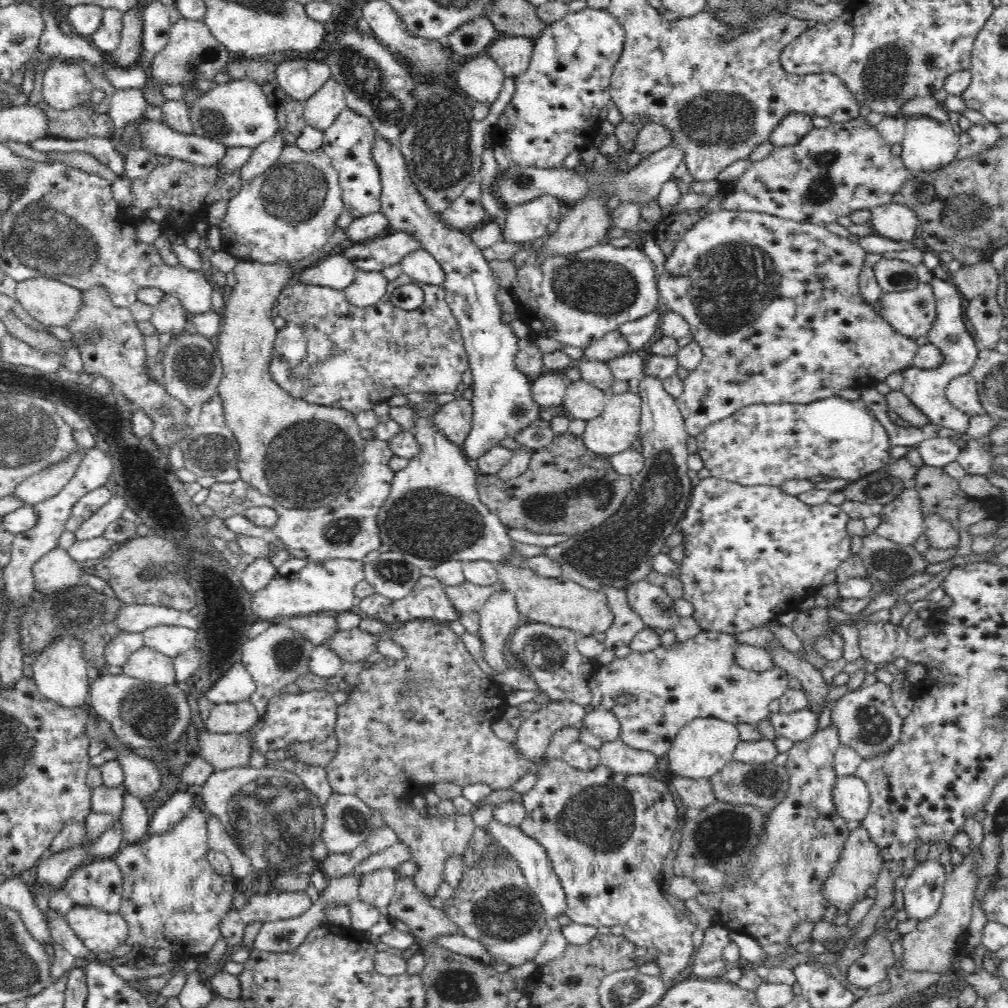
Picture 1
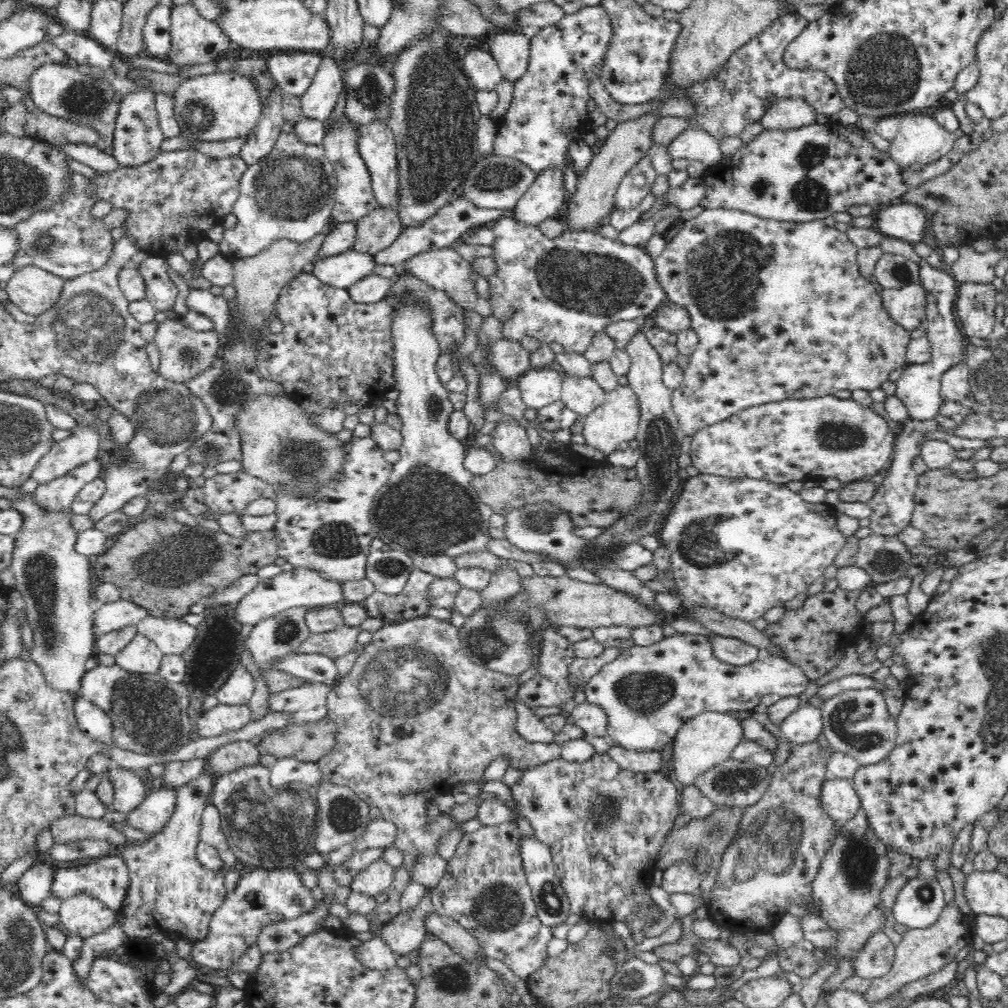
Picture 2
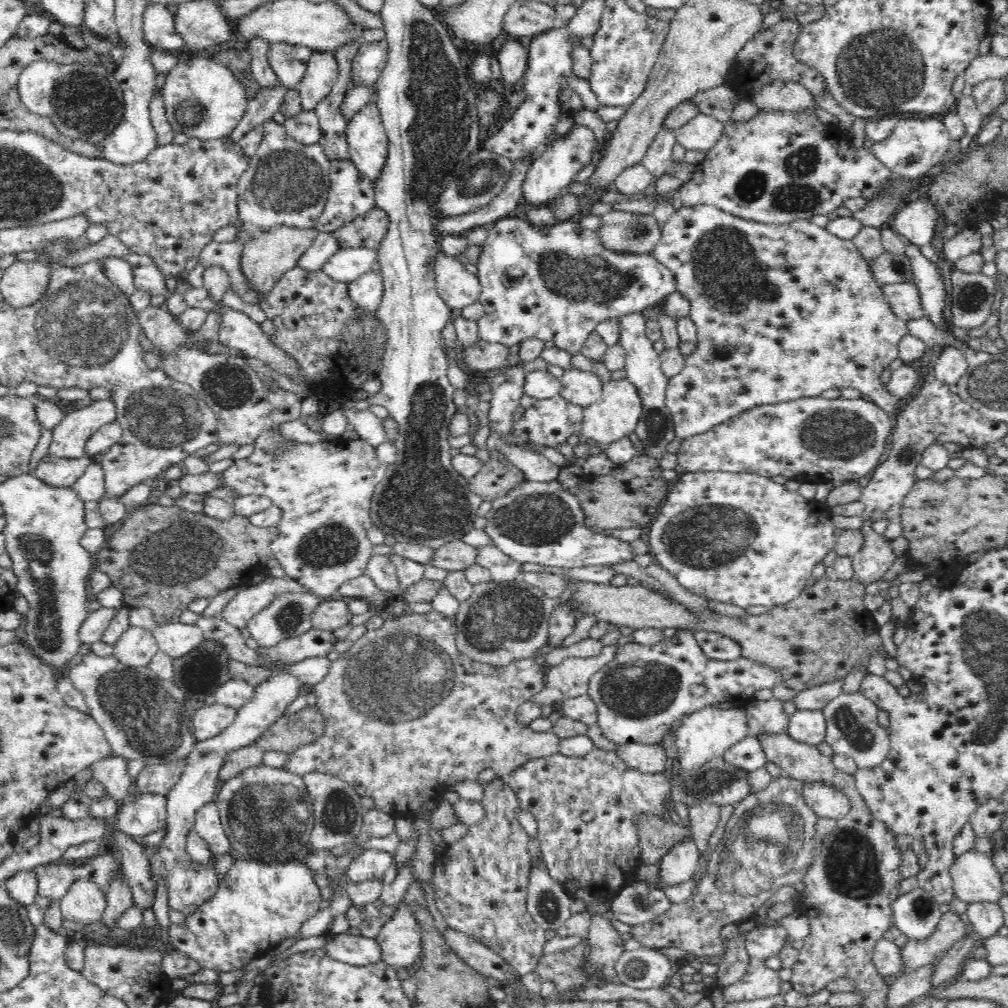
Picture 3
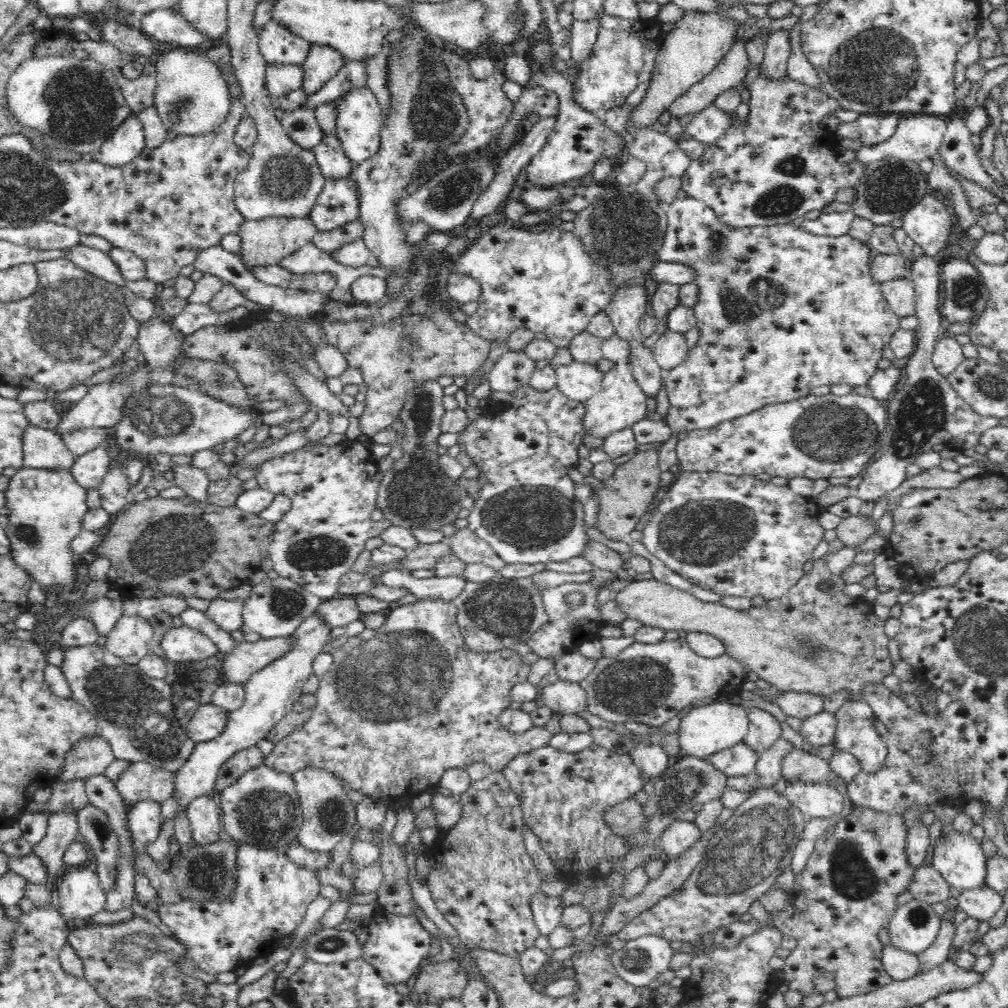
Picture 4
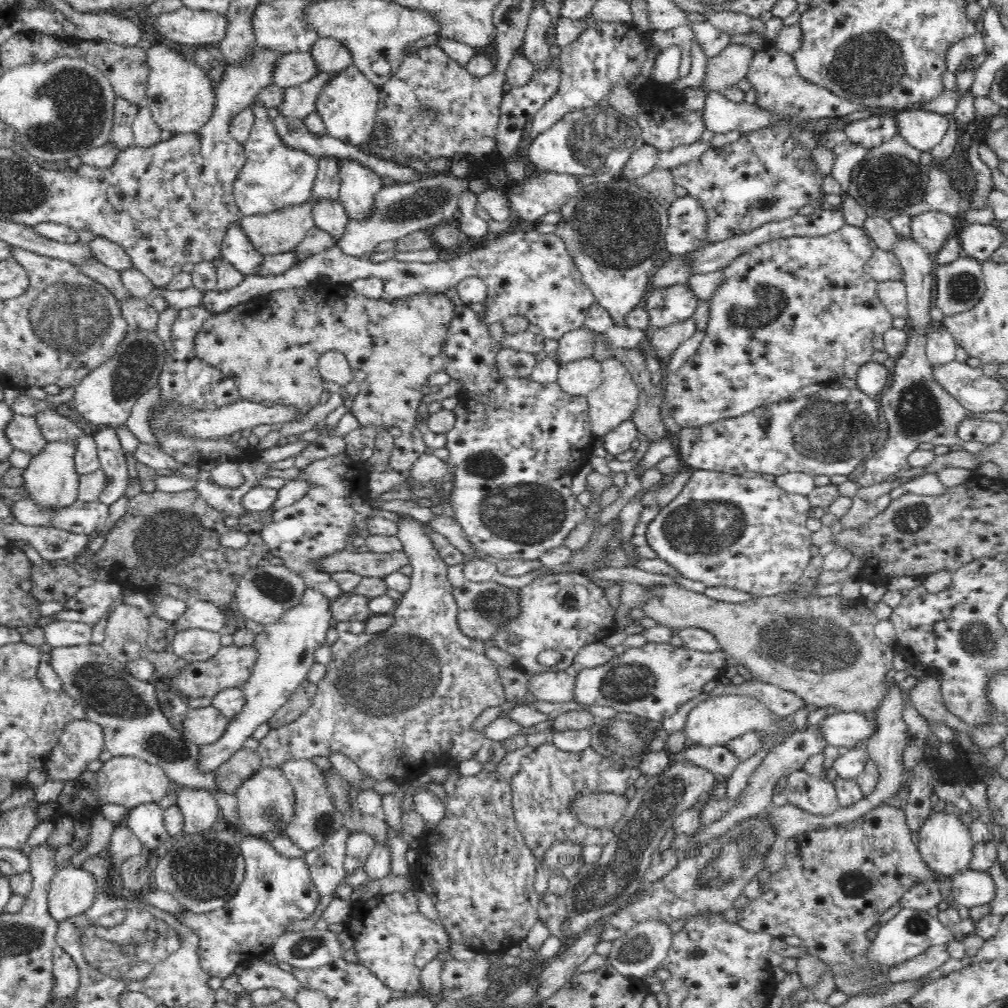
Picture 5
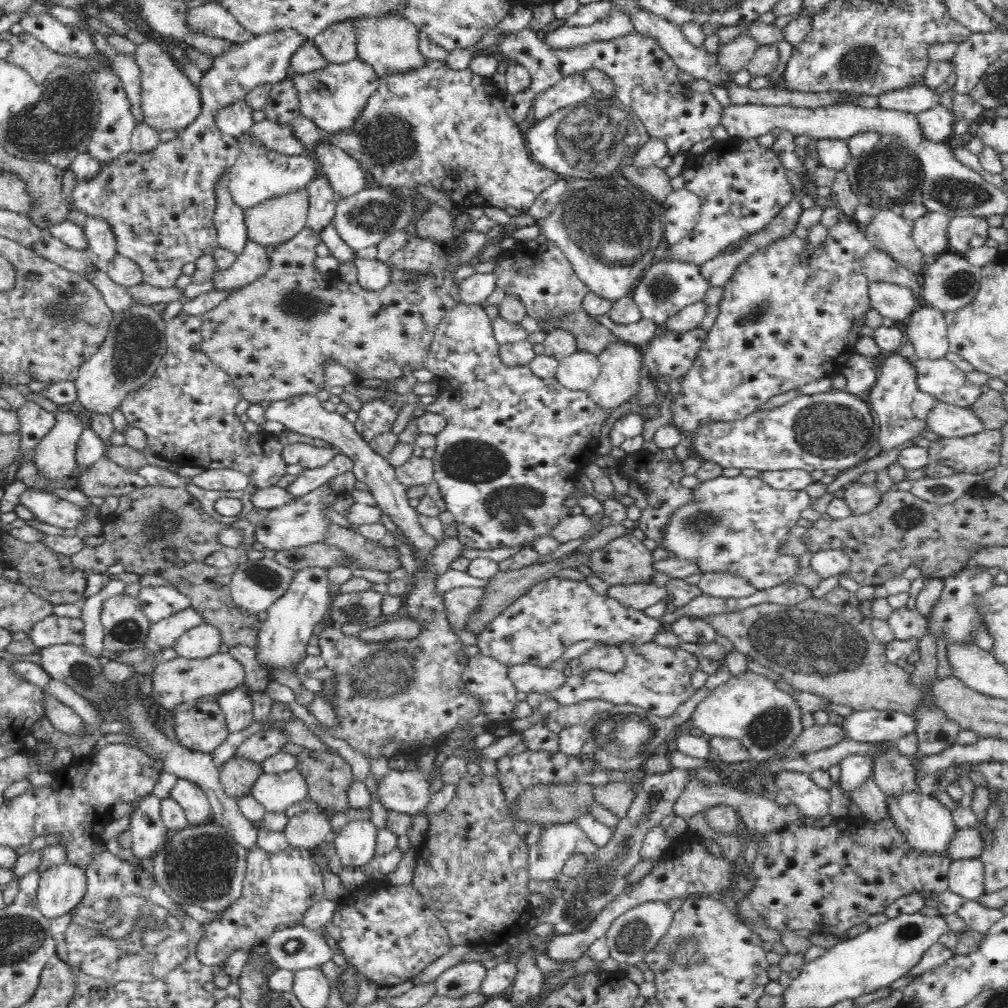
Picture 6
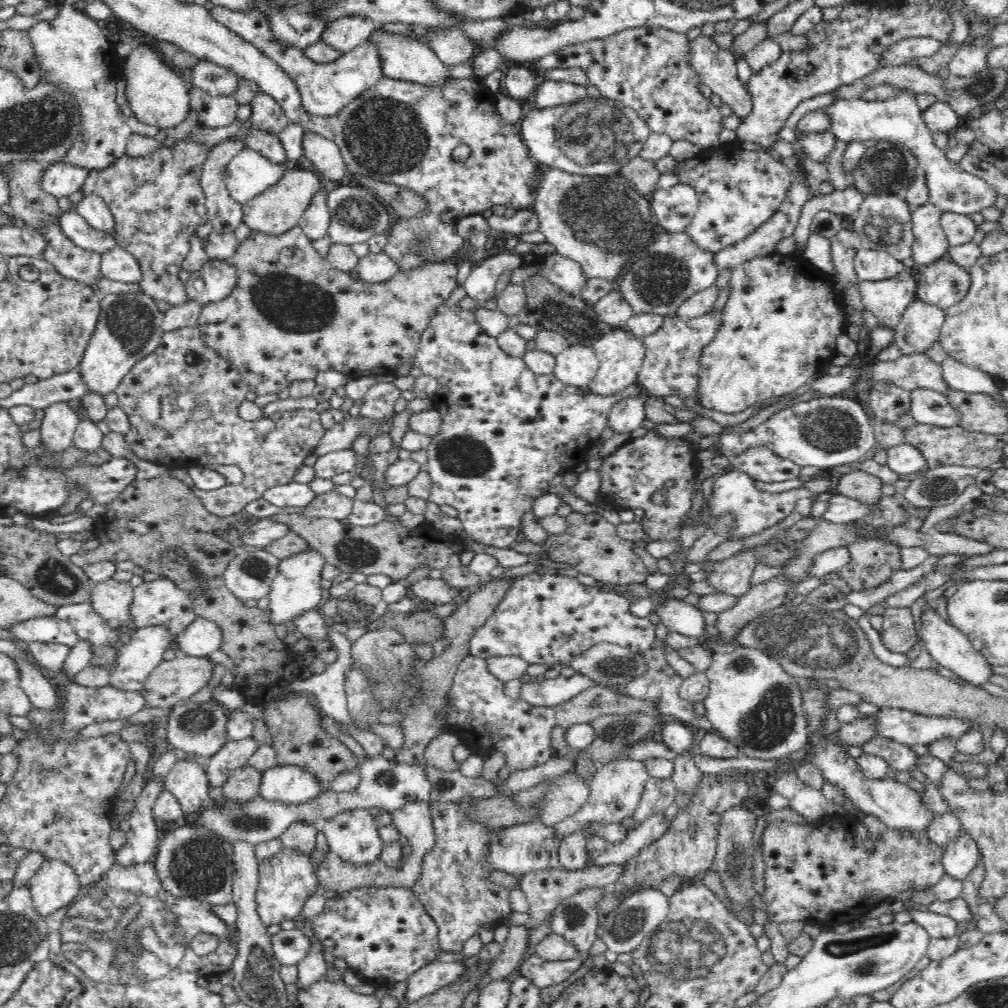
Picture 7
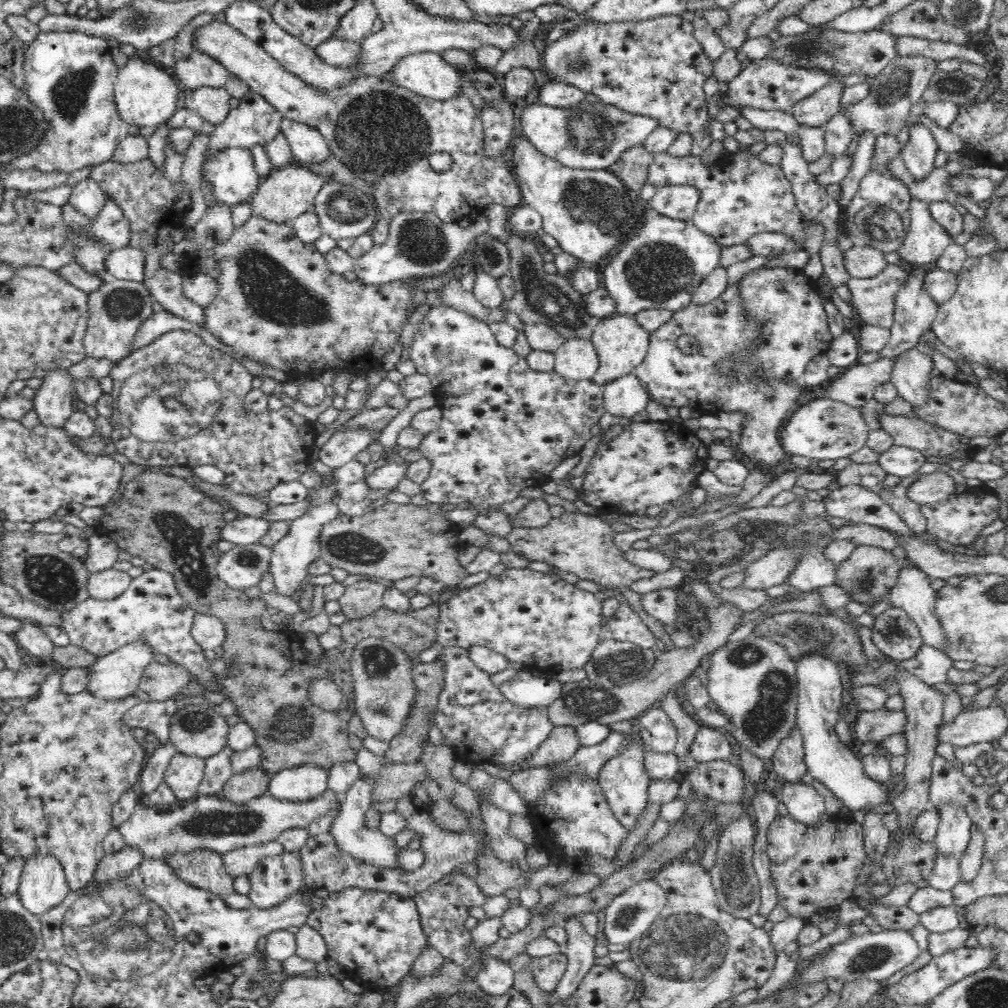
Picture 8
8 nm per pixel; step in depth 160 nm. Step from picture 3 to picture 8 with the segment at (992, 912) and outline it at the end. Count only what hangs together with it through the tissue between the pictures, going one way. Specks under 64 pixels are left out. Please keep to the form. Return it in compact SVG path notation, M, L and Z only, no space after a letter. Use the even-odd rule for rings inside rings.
M948 802L937 810L940 813L940 826L934 840L937 852L942 856L953 854L961 859L970 842L972 826L970 817L963 810L963 806L958 806L953 802Z

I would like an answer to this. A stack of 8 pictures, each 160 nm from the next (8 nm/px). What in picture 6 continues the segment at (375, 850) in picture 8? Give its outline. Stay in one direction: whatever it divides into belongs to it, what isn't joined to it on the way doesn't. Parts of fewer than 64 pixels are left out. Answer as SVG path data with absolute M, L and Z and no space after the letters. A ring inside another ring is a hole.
M350 821L338 834L331 836L344 867L359 870L374 858L378 835L372 821Z

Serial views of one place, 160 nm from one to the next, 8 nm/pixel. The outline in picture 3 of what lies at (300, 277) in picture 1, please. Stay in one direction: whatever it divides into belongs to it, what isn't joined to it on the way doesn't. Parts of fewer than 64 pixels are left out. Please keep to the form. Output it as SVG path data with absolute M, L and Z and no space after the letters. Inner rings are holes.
M341 248L324 264L324 272L336 282L352 282L372 271L377 251L370 248Z

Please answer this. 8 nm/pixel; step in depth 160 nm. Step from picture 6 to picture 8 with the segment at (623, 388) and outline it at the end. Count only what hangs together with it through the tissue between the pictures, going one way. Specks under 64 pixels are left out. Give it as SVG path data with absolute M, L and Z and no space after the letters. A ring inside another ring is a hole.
M616 313L614 316L608 316L608 318L602 318L592 323L597 323L597 325L591 324L591 341L594 343L599 356L599 367L592 378L594 384L602 387L608 382L614 382L620 376L633 373L638 366L642 365L649 349L651 332L642 328L634 315L626 316Z

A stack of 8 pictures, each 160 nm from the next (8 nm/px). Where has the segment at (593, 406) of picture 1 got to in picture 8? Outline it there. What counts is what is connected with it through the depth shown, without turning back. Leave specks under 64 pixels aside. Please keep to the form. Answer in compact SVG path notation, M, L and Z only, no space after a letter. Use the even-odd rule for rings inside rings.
M576 336L566 338L553 353L554 371L568 380L591 380L598 370L598 351L591 340Z

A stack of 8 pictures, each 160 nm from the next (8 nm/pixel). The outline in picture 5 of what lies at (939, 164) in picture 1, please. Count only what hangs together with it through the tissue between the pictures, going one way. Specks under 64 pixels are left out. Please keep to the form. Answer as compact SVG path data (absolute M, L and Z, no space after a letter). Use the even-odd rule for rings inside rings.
M922 108L895 111L894 115L898 121L898 134L920 152L928 152L938 146L950 128L945 115ZM847 139L843 144L835 146L832 151L836 154L836 159L831 175L841 184L845 196L852 182L852 170L864 160L868 149Z

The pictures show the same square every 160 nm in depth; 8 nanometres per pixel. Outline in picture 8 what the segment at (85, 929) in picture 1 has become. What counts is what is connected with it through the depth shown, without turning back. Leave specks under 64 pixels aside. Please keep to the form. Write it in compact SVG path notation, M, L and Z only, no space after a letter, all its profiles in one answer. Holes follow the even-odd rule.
M52 855L30 856L20 876L18 895L22 905L35 915L48 912L68 896L70 887L64 867Z

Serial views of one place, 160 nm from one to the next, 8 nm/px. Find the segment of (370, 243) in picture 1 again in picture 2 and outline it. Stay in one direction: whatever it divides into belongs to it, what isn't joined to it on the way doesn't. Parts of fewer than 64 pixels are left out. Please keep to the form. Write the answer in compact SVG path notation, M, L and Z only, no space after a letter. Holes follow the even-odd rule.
M455 195L450 203L437 210L434 216L424 221L421 225L403 227L399 237L394 241L392 246L373 255L374 261L376 265L386 264L398 266L406 260L409 260L410 257L416 256L421 252L452 247L467 234L482 227L486 222L498 220L498 218L503 216L503 212L504 210L476 207L466 197Z

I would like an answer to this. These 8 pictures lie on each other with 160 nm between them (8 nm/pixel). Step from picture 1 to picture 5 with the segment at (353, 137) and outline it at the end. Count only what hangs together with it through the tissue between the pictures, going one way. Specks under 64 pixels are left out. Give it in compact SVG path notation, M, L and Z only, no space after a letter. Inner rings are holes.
M322 199L313 203L315 226L330 233L336 242L346 232L346 226L351 218L340 199Z

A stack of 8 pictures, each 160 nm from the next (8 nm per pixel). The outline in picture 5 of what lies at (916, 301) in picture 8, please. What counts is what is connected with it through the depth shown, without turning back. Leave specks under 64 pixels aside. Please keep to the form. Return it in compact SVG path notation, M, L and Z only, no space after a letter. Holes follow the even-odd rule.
M932 324L927 333L926 356L932 366L942 366L956 361L956 339L942 324Z

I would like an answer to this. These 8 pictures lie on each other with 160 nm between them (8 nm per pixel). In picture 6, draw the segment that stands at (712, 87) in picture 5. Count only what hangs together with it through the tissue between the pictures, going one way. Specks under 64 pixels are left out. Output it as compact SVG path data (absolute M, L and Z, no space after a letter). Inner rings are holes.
M740 35L733 42L724 44L717 53L720 73L734 75L746 68L759 46L754 38L747 35Z

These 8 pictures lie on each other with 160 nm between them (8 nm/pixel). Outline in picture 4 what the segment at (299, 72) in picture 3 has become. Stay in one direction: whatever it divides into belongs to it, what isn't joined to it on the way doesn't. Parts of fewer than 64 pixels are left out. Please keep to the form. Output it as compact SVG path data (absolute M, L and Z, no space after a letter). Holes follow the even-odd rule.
M270 20L259 37L259 50L268 65L304 65L312 44Z

